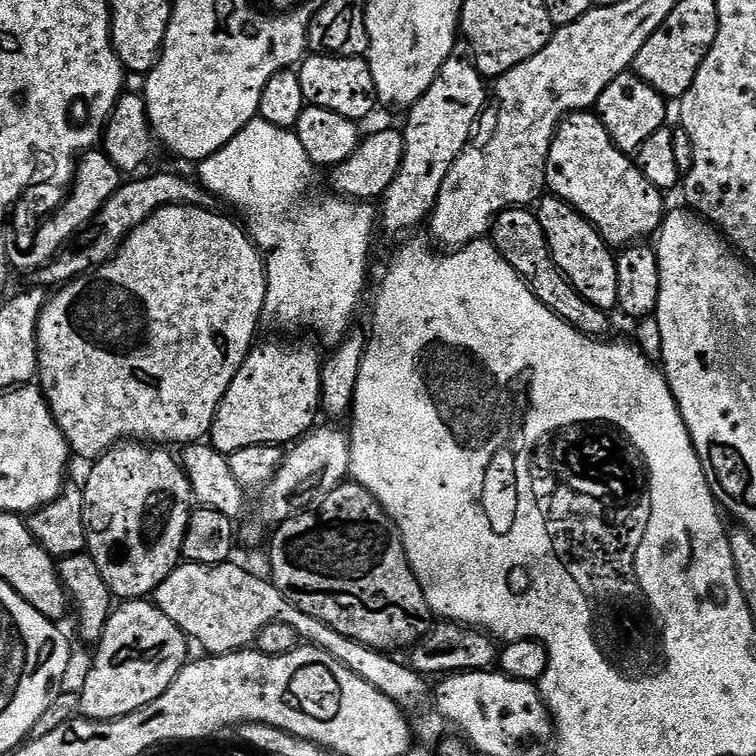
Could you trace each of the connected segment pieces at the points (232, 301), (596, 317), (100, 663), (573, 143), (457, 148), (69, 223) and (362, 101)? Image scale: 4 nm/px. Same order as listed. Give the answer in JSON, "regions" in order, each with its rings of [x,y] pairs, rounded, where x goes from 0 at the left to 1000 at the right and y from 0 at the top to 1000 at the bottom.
{"regions":[[[[249,270],[220,272],[188,299],[183,299],[164,317],[164,323],[139,349],[128,349],[120,360],[101,370],[75,380],[58,398],[58,409],[48,427],[48,479],[50,483],[50,512],[63,528],[63,540],[79,571],[87,579],[91,594],[115,611],[126,611],[152,587],[160,585],[200,585],[206,590],[247,590],[269,583],[279,573],[283,548],[328,464],[336,458],[339,427],[345,427],[349,415],[349,396],[354,369],[349,361],[349,340],[333,321],[333,313],[311,290],[300,291],[286,278],[254,275]]],[[[684,272],[660,280],[651,295],[648,316],[659,336],[664,336],[664,341],[669,341],[675,352],[680,352],[683,361],[696,373],[701,389],[706,389],[706,394],[712,394],[712,399],[717,399],[722,410],[743,421],[743,426],[749,426],[772,444],[799,447],[806,443],[803,439],[810,434],[808,426],[804,425],[806,414],[800,409],[774,399],[765,389],[765,384],[759,384],[755,373],[741,361],[738,352],[730,345],[722,310],[717,310],[717,299],[712,294],[708,279]]],[[[200,792],[165,794],[157,802],[149,803],[138,837],[126,853],[127,869],[122,873],[122,885],[112,892],[111,906],[103,910],[104,946],[112,952],[149,952],[204,929],[204,923],[209,923],[222,911],[225,902],[230,902],[230,897],[250,872],[249,856],[251,852],[243,835],[230,823],[225,823],[225,817],[220,817],[220,812],[214,812],[214,807]]],[[[787,147],[753,148],[741,160],[735,171],[735,181],[730,184],[728,204],[722,209],[722,230],[720,242],[724,253],[739,265],[747,265],[765,283],[770,283],[788,300],[788,307],[807,325],[836,325],[851,312],[857,312],[872,303],[881,284],[878,275],[880,255],[868,249],[844,225],[840,210],[832,202],[820,197],[810,187],[810,176],[794,160]]],[[[601,71],[583,87],[582,97],[577,99],[563,124],[558,124],[558,130],[538,144],[540,160],[532,165],[534,176],[532,220],[521,241],[516,241],[516,246],[509,251],[505,261],[508,276],[504,274],[500,280],[500,296],[507,306],[509,302],[513,307],[540,307],[570,287],[571,275],[579,262],[579,251],[585,251],[585,241],[590,241],[595,220],[601,220],[601,214],[624,184],[631,163],[647,136],[648,116],[640,111],[644,111],[642,102],[636,101],[623,78],[614,75],[612,79],[608,71]]],[[[118,198],[104,208],[99,218],[98,237],[94,241],[93,257],[73,282],[65,286],[53,298],[45,310],[44,324],[38,329],[21,329],[17,325],[11,331],[11,348],[17,356],[26,360],[46,361],[49,354],[58,354],[69,343],[82,332],[94,317],[110,307],[115,296],[122,292],[146,267],[151,251],[156,251],[161,242],[161,229],[151,214],[135,198]]],[[[413,71],[396,86],[394,99],[399,108],[399,124],[414,143],[452,151],[452,156],[480,161],[500,143],[495,98],[489,98],[485,78],[474,74],[426,74]]]]}

